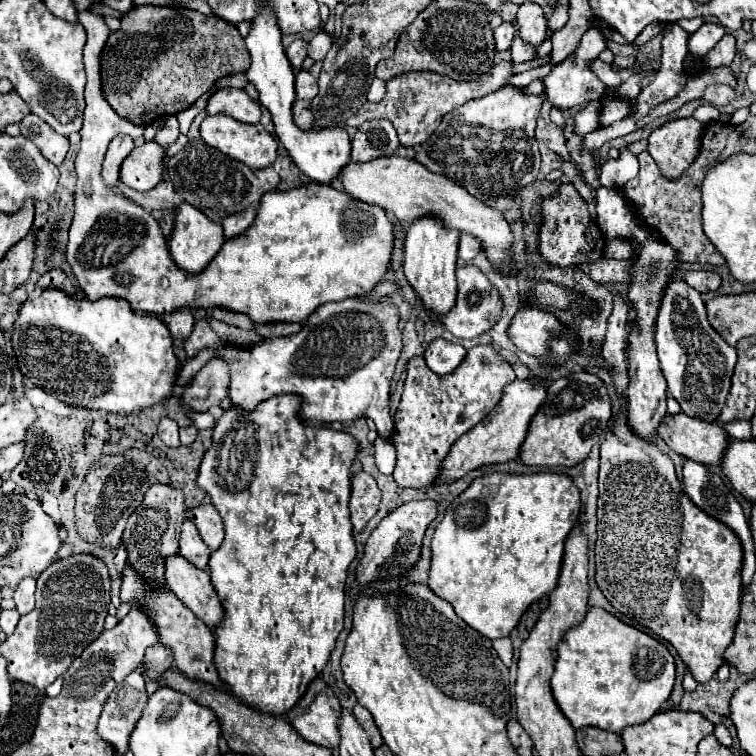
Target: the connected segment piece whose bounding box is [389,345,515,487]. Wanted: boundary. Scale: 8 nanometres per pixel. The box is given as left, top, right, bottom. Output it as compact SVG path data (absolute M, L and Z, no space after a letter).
M491 345L469 349L461 365L443 377L431 373L423 357L413 357L407 363L405 389L393 417L395 429L389 437L397 451L397 467L393 471L395 483L399 487L433 485L451 445L499 403L503 387L511 381L515 381L513 367L505 363Z

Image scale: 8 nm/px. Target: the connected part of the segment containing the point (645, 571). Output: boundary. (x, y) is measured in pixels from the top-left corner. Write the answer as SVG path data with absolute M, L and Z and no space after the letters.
M621 413L621 415L617 415L613 419L613 427L607 433L605 441L601 443L597 521L599 523L597 523L597 543L595 543L595 563L597 563L595 581L597 581L599 589L601 589L601 593L605 595L605 599L617 611L621 611L621 615L625 615L633 625L647 627L655 635L659 635L661 639L669 641L675 647L675 651L679 653L679 657L683 659L683 663L687 665L687 669L691 671L691 675L695 677L695 681L697 683L707 683L717 673L717 669L723 665L723 653L729 647L729 643L733 639L733 633L735 633L735 623L737 623L737 617L739 617L739 601L741 601L741 559L743 559L743 549L739 545L739 539L735 537L735 533L727 525L723 525L723 523L715 521L713 517L705 515L697 505L691 503L691 499L683 491L681 481L675 475L673 461L657 445L653 445L651 441L641 439L639 435L633 433L633 429L627 423L627 413Z

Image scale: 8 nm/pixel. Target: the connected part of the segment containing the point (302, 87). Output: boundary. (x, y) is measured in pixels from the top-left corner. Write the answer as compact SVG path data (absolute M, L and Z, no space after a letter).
M301 69L297 75L295 75L295 91L297 91L297 99L313 99L317 95L317 79Z

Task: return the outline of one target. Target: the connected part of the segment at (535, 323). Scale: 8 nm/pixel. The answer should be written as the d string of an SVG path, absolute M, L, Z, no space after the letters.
M521 307L511 319L507 335L519 351L543 357L549 351L549 341L563 335L563 323L551 313Z

